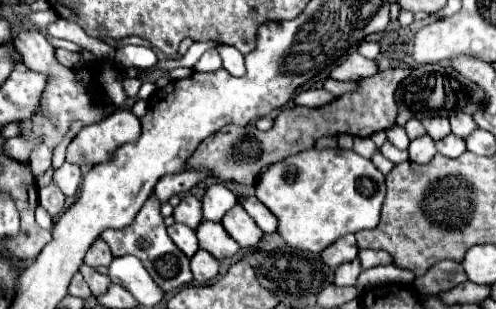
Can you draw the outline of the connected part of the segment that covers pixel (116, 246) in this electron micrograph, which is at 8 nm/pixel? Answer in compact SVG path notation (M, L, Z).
M154 194L146 200L146 204L142 206L142 210L138 212L138 216L134 218L134 222L130 226L126 226L122 230L104 230L102 238L108 242L114 256L126 256L126 254L138 256L140 262L144 264L144 268L148 270L148 274L154 278L154 282L164 292L182 288L182 286L192 282L190 260L184 256L184 252L166 234L166 224L164 224L162 212L160 212L160 202L156 200Z

